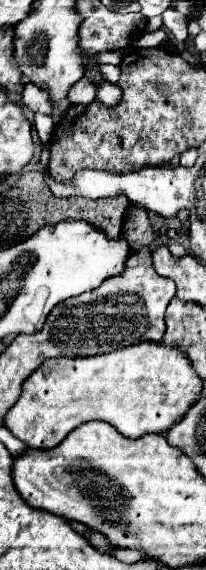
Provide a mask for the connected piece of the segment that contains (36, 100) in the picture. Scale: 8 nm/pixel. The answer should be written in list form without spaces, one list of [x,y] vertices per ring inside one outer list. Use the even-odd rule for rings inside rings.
[[[27,84],[23,90],[23,104],[31,110],[31,112],[41,112],[41,114],[53,114],[53,104],[51,104],[51,96],[47,90],[39,88],[37,84]]]

